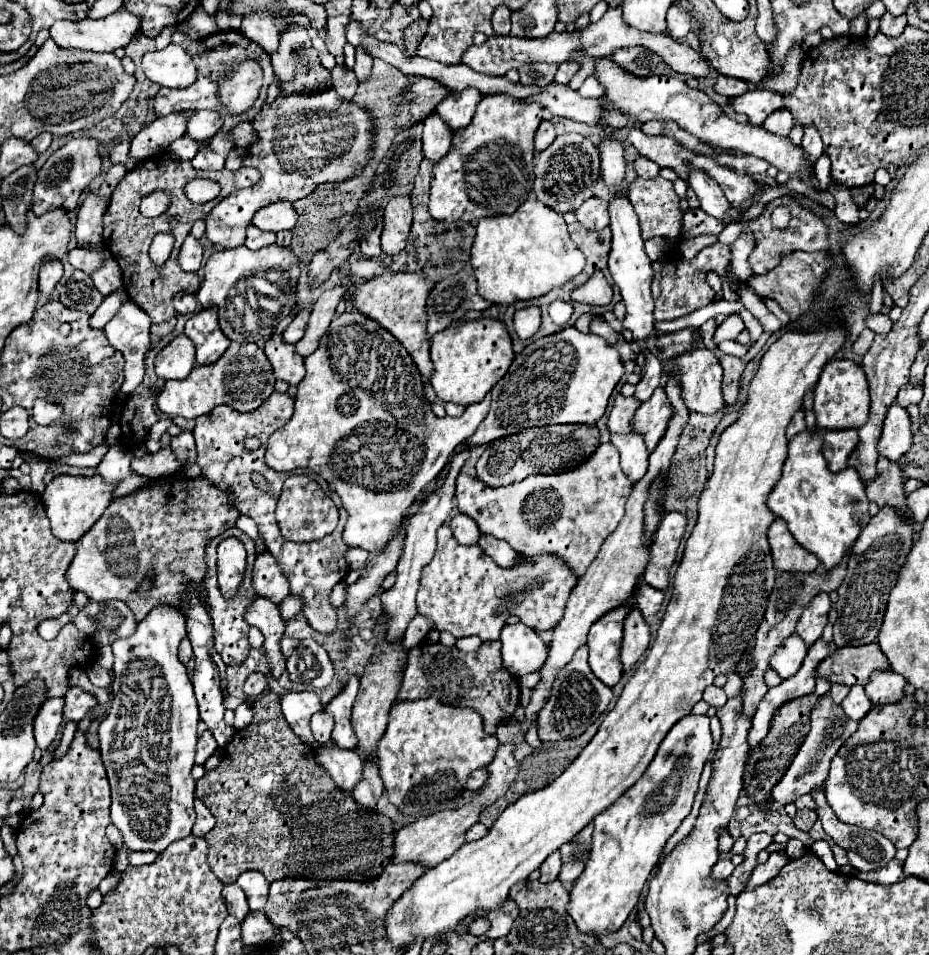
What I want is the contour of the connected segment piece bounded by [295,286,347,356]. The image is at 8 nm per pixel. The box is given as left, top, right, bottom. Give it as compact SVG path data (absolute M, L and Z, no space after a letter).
M335 286L333 290L327 290L327 292L321 294L321 298L313 306L313 312L311 312L311 318L309 318L309 326L307 326L307 332L305 332L303 340L299 340L295 344L297 354L309 356L309 354L313 354L317 350L321 336L327 332L327 326L335 318L337 304L345 298L345 294L347 294L345 286Z

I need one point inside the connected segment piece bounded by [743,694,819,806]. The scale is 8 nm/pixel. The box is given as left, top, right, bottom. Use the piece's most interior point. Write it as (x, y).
(768, 762)

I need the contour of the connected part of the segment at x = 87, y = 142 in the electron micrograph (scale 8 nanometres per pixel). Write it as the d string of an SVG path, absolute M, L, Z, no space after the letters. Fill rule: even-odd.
M73 138L63 148L53 152L49 156L49 160L45 162L45 166L37 172L37 182L33 188L33 204L31 204L33 214L41 216L53 208L61 208L65 212L75 210L77 200L79 200L81 192L85 190L85 186L95 176L99 176L101 162L103 162L103 158L99 152L99 144L91 138Z

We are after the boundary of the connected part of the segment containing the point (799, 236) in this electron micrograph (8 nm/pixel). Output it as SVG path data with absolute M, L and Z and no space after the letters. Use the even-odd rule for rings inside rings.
M783 196L783 198L777 198L773 202L767 204L765 212L755 218L755 220L749 220L749 226L753 228L755 232L755 240L757 240L757 246L753 250L753 256L749 256L749 264L753 266L753 272L755 274L767 274L769 270L773 270L781 256L793 252L793 250L803 250L803 252L817 252L817 250L825 250L829 248L829 242L827 242L827 234L829 234L829 228L827 224L823 224L823 220L815 214L811 214L809 210L803 210L793 197ZM777 206L787 206L789 212L791 212L791 220L789 220L789 226L785 230L777 230L773 224L771 224L771 212L773 208Z

